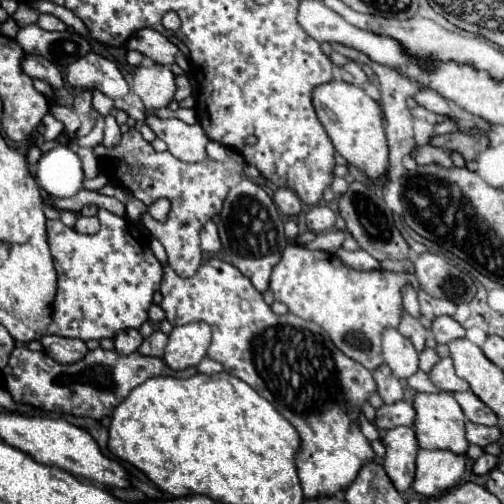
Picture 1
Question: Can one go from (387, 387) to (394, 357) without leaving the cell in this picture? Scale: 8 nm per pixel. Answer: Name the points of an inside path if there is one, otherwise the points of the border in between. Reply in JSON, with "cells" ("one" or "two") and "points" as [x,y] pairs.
{"cells":"two","points":[[384,363],[386,363],[392,369],[394,376],[397,376],[399,379],[403,381]]}

